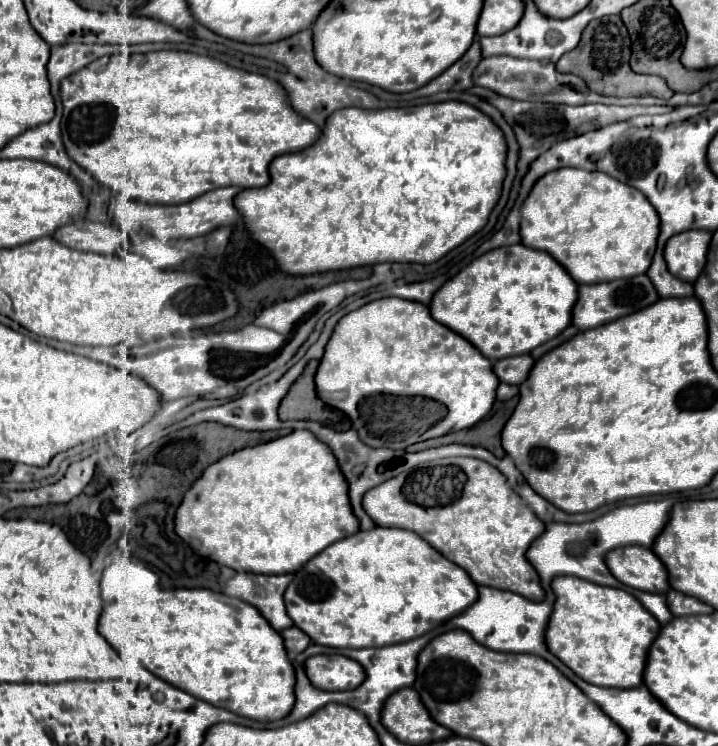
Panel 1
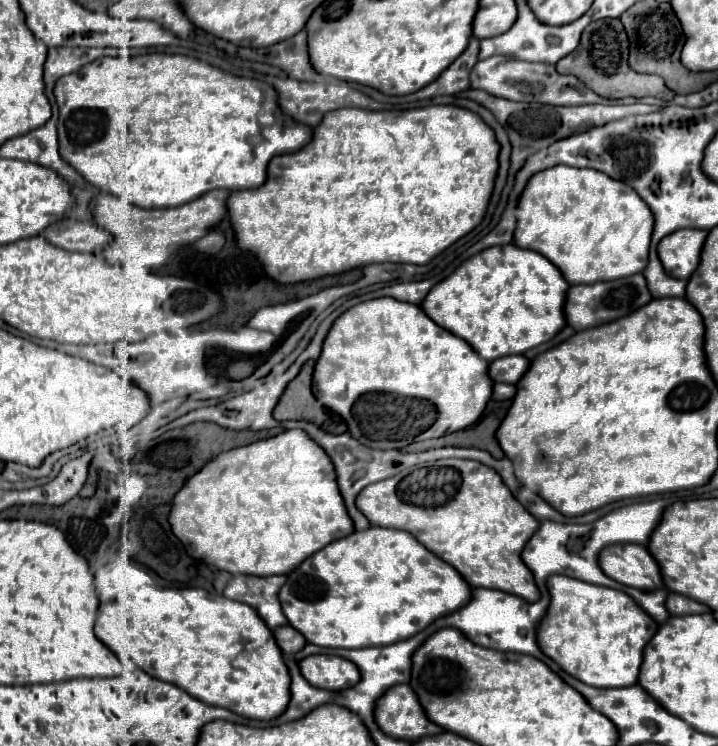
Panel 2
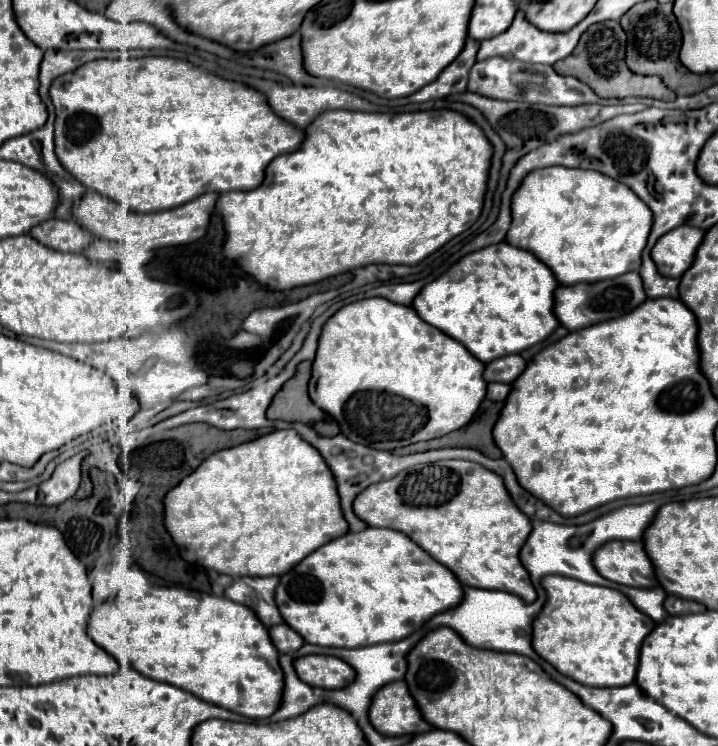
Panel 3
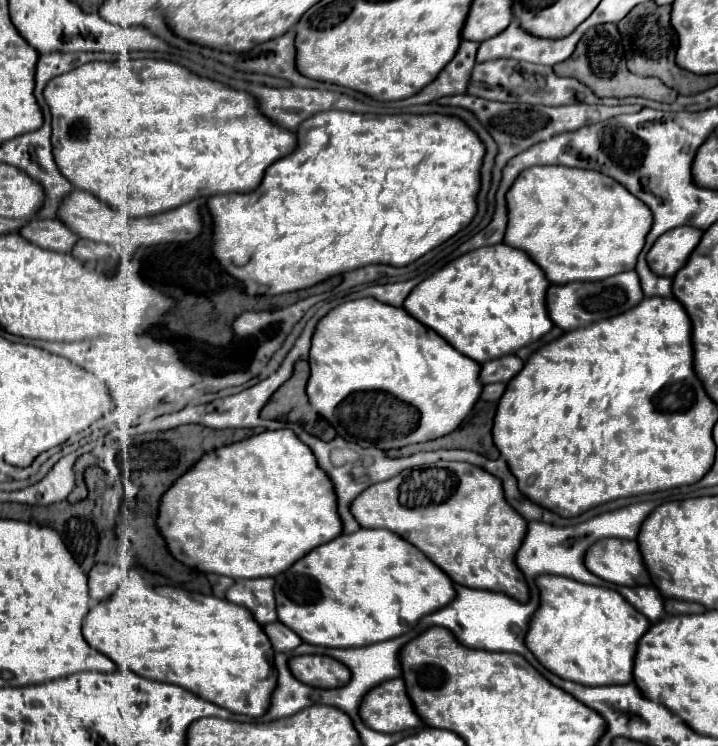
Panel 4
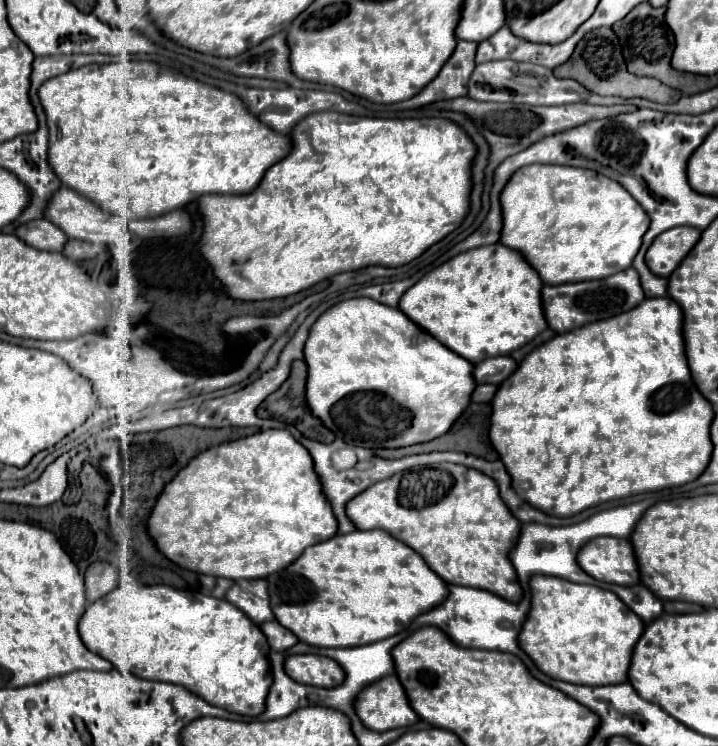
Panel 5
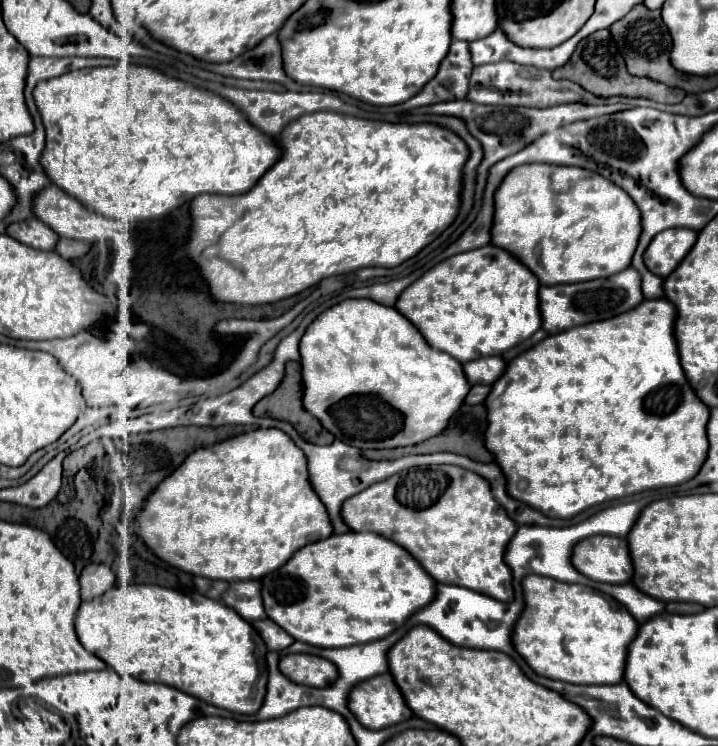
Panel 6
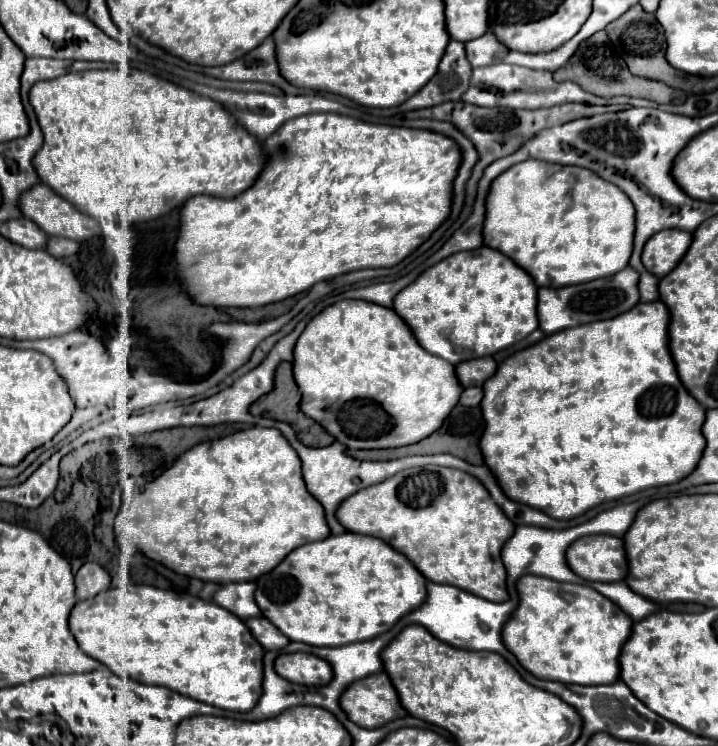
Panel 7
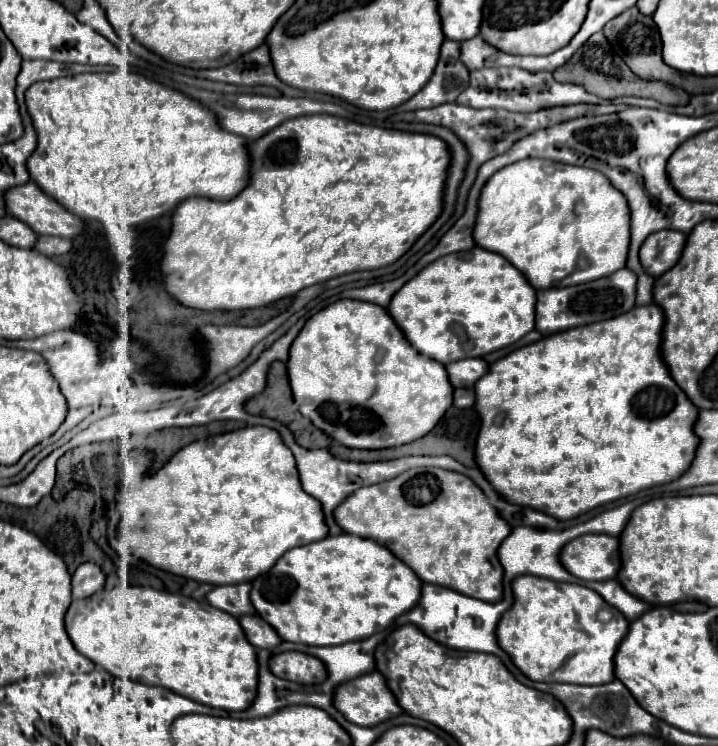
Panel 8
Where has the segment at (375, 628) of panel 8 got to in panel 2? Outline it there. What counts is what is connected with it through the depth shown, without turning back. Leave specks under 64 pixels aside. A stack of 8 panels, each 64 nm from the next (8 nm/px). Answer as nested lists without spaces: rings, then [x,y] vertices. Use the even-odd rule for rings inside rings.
[[[370,526],[368,530],[362,532],[352,532],[340,540],[330,542],[326,548],[318,550],[314,556],[306,558],[298,568],[294,568],[288,576],[284,586],[278,592],[280,598],[280,606],[284,616],[288,618],[290,626],[296,628],[306,642],[316,644],[316,646],[324,646],[324,648],[366,648],[366,646],[382,646],[382,644],[394,644],[398,640],[406,640],[408,636],[414,636],[418,632],[422,632],[428,624],[432,624],[438,616],[446,616],[454,610],[460,610],[468,600],[470,600],[470,586],[466,584],[466,580],[462,580],[462,576],[458,576],[458,572],[446,564],[444,560],[440,560],[438,556],[434,556],[430,550],[426,550],[414,536],[408,536],[404,530],[394,530],[394,528],[380,528],[380,526]]]

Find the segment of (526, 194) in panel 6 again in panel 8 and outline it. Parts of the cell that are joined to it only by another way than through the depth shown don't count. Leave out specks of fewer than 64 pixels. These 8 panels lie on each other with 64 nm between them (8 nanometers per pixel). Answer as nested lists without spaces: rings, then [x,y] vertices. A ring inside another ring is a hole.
[[[528,158],[498,170],[484,184],[474,242],[506,256],[536,290],[584,284],[626,266],[628,202],[598,170]]]

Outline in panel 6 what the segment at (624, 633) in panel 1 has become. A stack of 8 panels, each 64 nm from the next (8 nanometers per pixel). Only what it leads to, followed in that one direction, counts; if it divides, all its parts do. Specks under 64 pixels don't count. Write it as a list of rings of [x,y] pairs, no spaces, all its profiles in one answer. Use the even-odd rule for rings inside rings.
[[[536,574],[522,580],[522,590],[526,604],[518,624],[514,624],[512,644],[536,674],[570,684],[616,684],[624,678],[626,648],[638,632],[638,622],[620,602],[590,586],[566,584]]]

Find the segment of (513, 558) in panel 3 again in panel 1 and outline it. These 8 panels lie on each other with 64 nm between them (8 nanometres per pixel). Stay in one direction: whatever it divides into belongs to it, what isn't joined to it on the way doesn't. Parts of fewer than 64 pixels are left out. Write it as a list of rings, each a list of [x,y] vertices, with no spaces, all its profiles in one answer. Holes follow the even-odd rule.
[[[442,458],[422,468],[402,472],[394,480],[374,486],[362,498],[366,514],[376,526],[396,526],[416,532],[444,558],[468,572],[476,586],[518,592],[528,600],[544,600],[540,578],[526,560],[526,550],[544,532],[544,524],[522,502],[506,478],[484,460]]]

